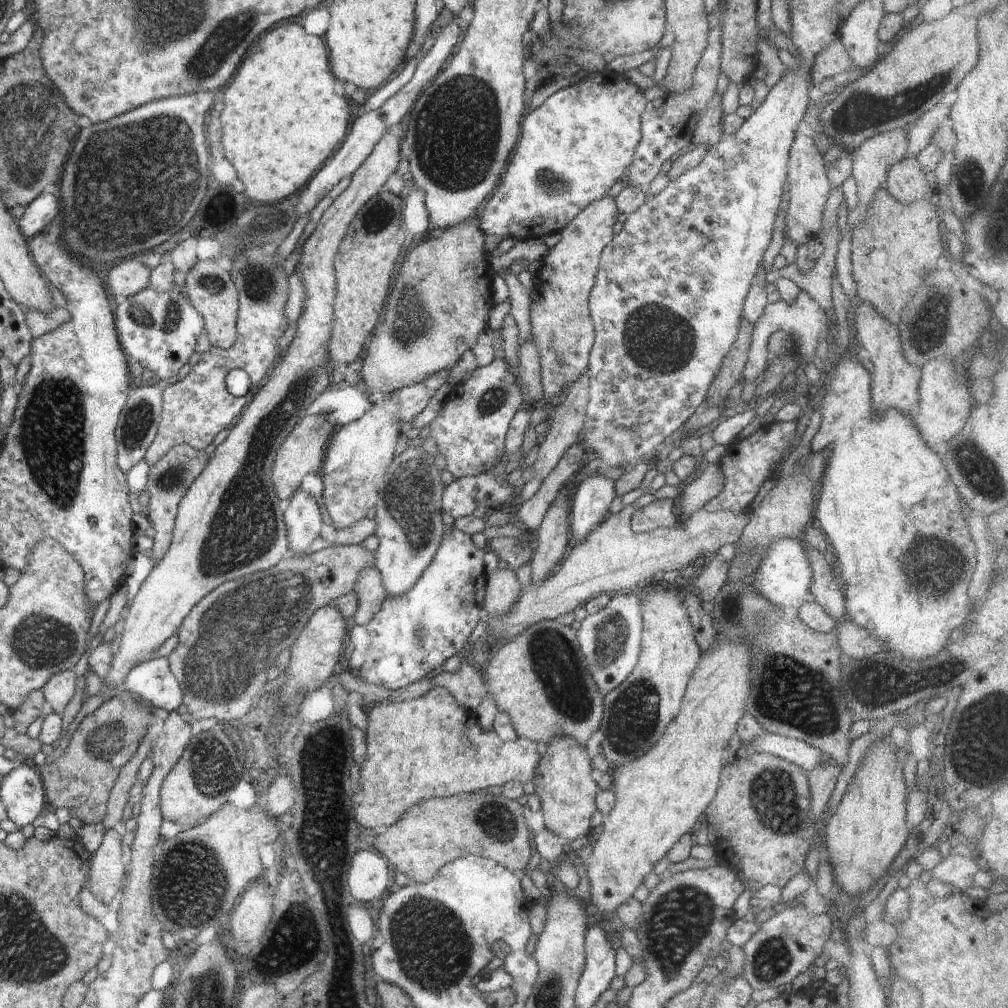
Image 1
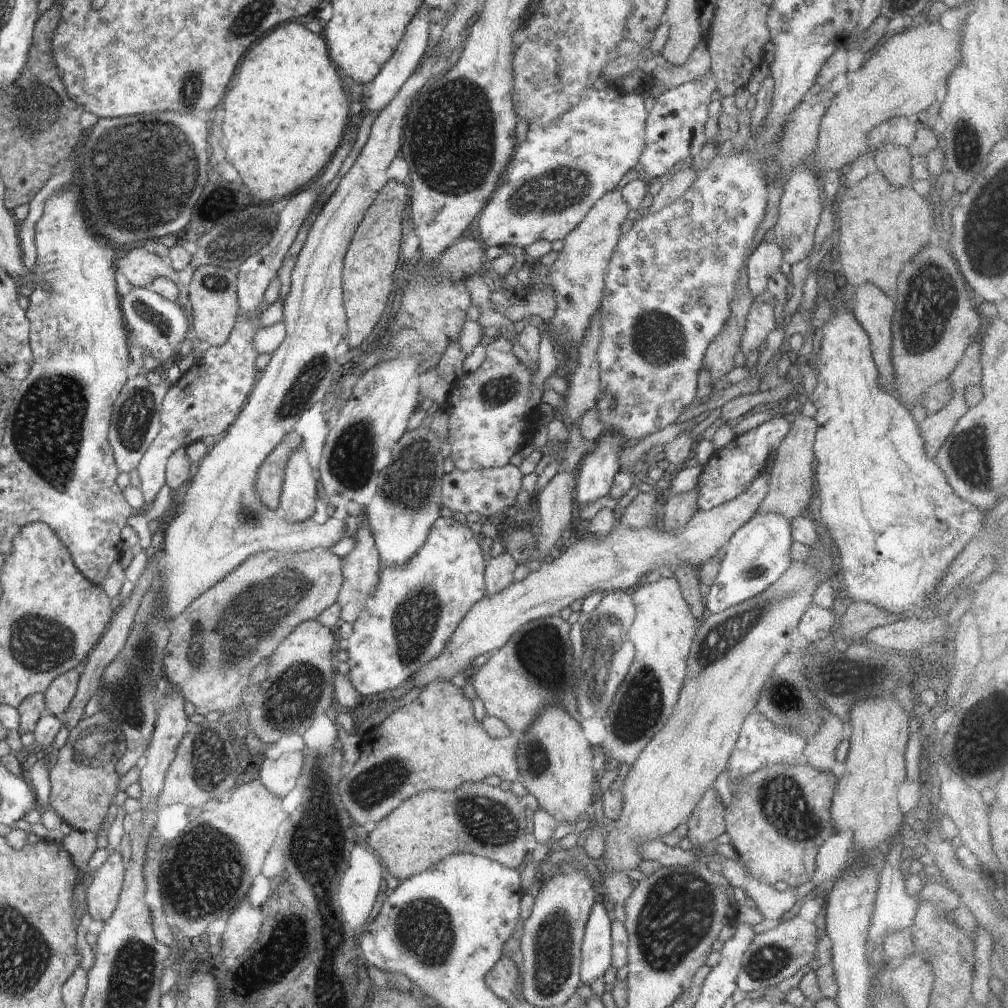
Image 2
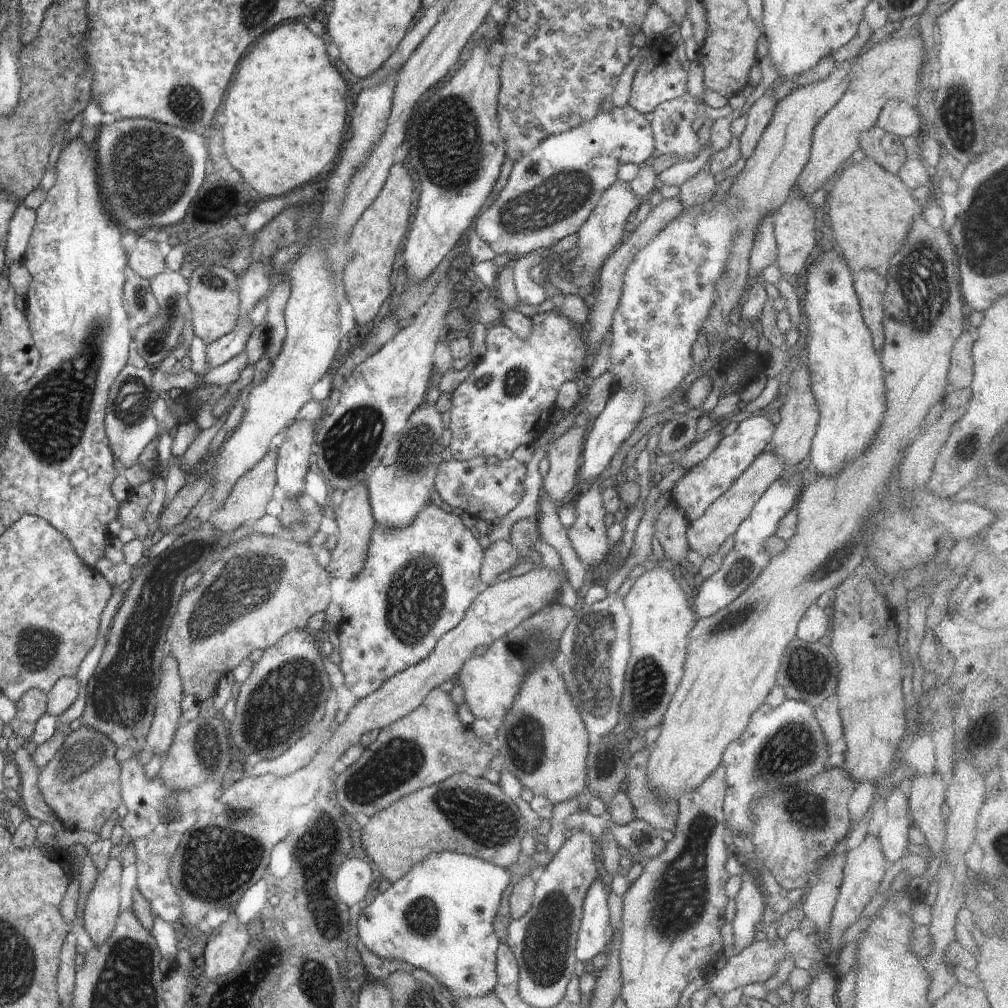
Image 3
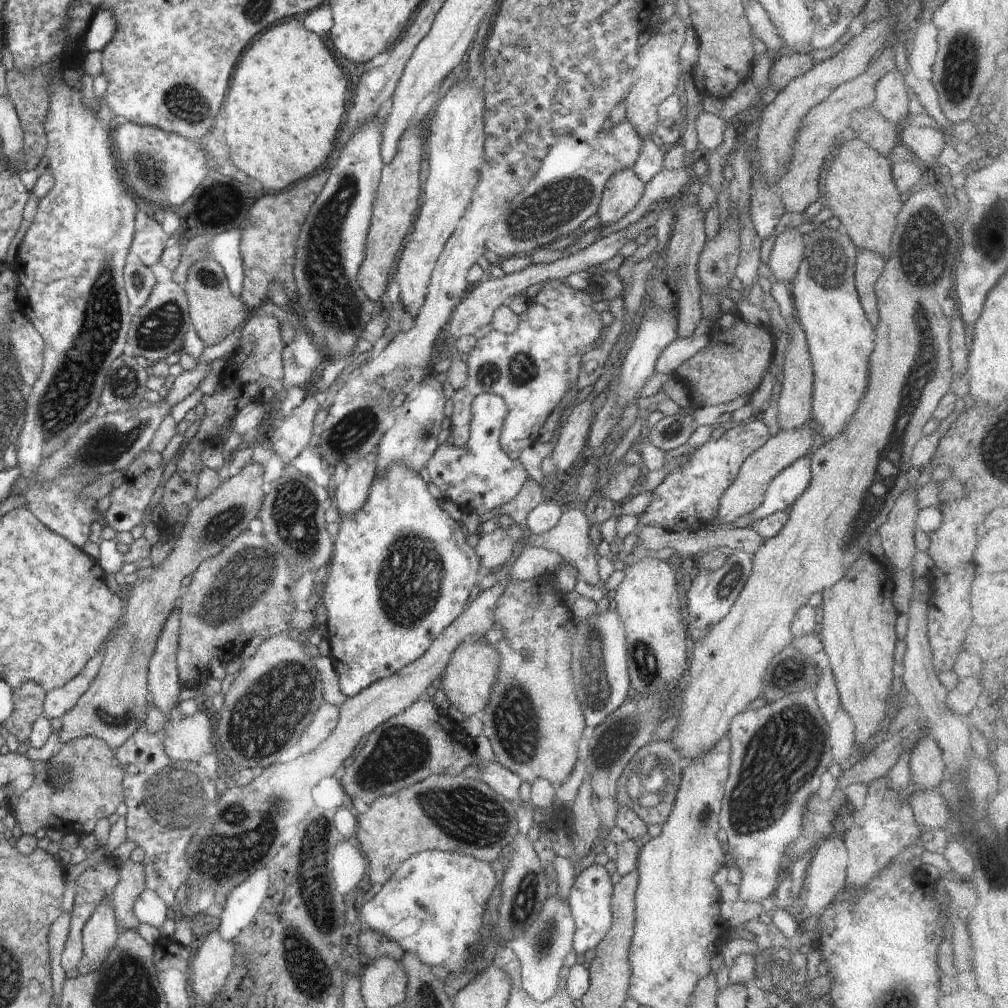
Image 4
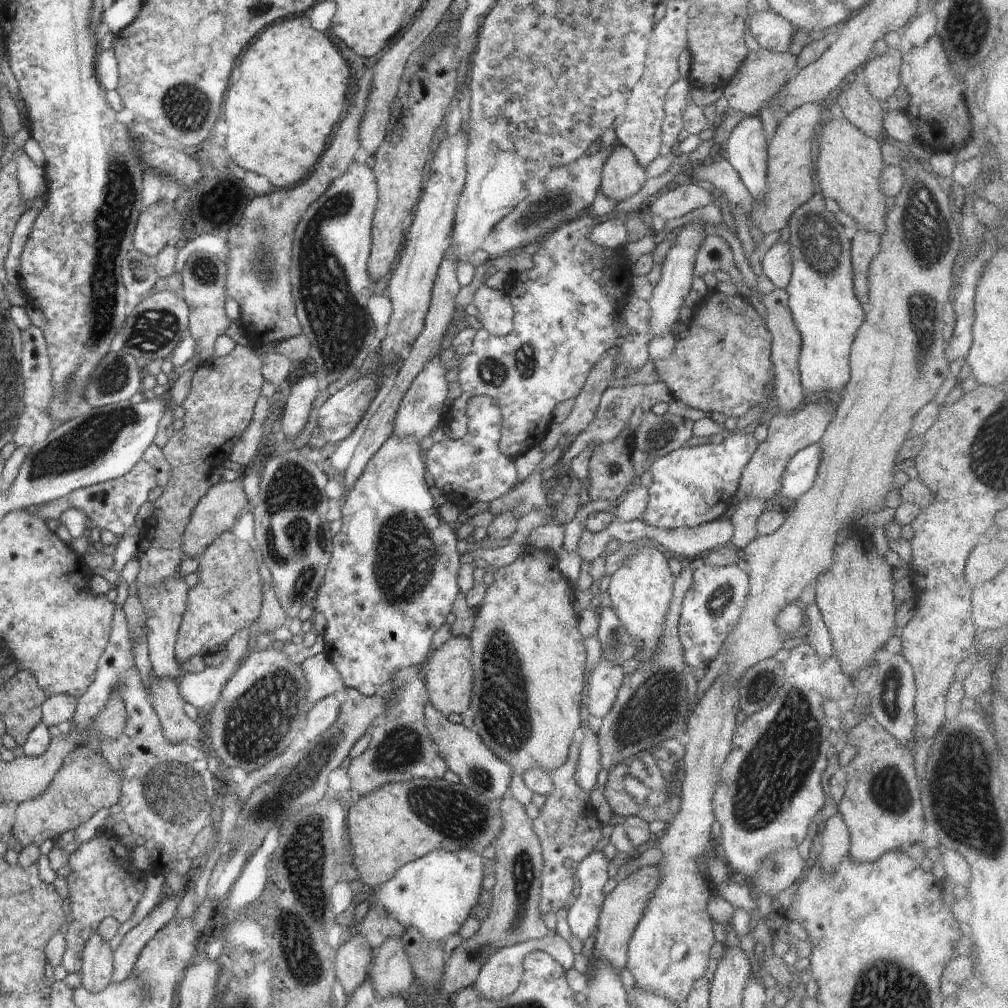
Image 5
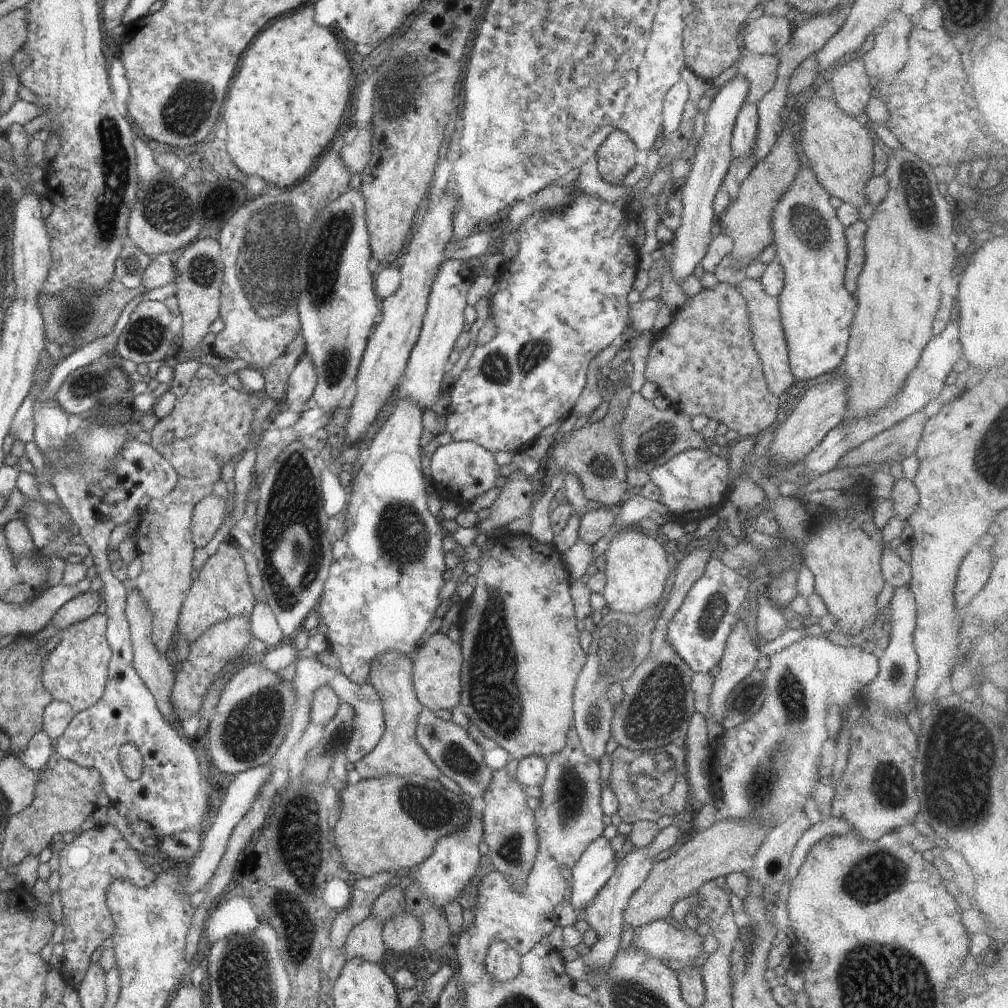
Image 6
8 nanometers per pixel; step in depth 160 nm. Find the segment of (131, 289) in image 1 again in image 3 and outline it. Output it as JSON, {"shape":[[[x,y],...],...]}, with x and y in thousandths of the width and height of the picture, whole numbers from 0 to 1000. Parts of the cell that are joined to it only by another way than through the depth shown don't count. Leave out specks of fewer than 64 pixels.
{"shape":[[[139,234],[135,246],[126,253],[129,266],[141,276],[149,278],[165,266],[157,241],[158,239],[145,238],[143,234]]]}

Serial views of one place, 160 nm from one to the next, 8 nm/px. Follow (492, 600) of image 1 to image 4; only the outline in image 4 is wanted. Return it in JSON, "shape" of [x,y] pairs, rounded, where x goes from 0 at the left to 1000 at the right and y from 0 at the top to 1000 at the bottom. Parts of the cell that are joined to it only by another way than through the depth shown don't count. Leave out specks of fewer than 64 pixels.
{"shape":[[[513,521],[506,524],[496,523],[488,530],[476,530],[476,538],[470,548],[478,563],[491,567],[502,561],[515,536],[518,537],[518,526]]]}

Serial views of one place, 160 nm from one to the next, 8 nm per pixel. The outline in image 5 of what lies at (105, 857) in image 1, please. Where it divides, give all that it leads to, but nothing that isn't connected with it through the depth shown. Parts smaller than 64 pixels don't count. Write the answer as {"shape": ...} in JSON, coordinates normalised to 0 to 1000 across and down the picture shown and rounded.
{"shape":[[[94,926],[81,944],[80,978],[87,985],[101,984],[109,975],[112,965],[112,942]]]}

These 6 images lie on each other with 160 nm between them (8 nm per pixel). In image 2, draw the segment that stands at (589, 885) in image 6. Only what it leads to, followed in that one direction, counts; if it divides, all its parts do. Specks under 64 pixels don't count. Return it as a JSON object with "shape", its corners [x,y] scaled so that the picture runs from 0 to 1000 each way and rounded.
{"shape":[[[596,891],[587,898],[580,919],[576,937],[576,955],[574,969],[577,975],[585,978],[586,974],[598,970],[606,958],[606,913],[603,904],[597,898]]]}

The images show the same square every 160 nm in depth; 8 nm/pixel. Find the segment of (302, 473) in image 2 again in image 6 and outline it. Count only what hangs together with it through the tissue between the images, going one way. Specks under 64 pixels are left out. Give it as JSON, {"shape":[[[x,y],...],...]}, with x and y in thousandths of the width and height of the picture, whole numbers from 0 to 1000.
{"shape":[[[304,351],[295,355],[295,360],[287,371],[281,405],[288,405],[297,413],[303,399],[308,397],[313,385],[314,371],[309,355]]]}

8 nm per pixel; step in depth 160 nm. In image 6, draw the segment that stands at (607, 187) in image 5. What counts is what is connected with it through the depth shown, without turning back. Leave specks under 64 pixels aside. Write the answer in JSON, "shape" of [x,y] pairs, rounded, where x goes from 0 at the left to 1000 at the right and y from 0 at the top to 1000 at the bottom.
{"shape":[[[607,130],[590,151],[597,179],[613,184],[614,179],[632,164],[631,151],[632,145],[619,130]]]}

